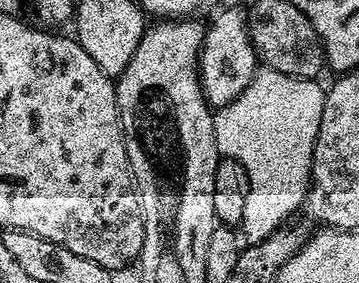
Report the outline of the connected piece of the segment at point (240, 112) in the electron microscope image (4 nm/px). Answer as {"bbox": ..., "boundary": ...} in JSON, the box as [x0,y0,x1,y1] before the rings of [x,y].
{"bbox":[215,68,325,242],"boundary":[[[261,68],[252,82],[230,104],[215,114],[216,146],[221,155],[234,155],[246,167],[250,179],[250,195],[246,195],[246,215],[242,232],[249,242],[264,241],[289,220],[292,212],[303,206],[312,180],[312,148],[322,119],[325,90],[321,82],[307,77],[291,77],[282,71]]]}

